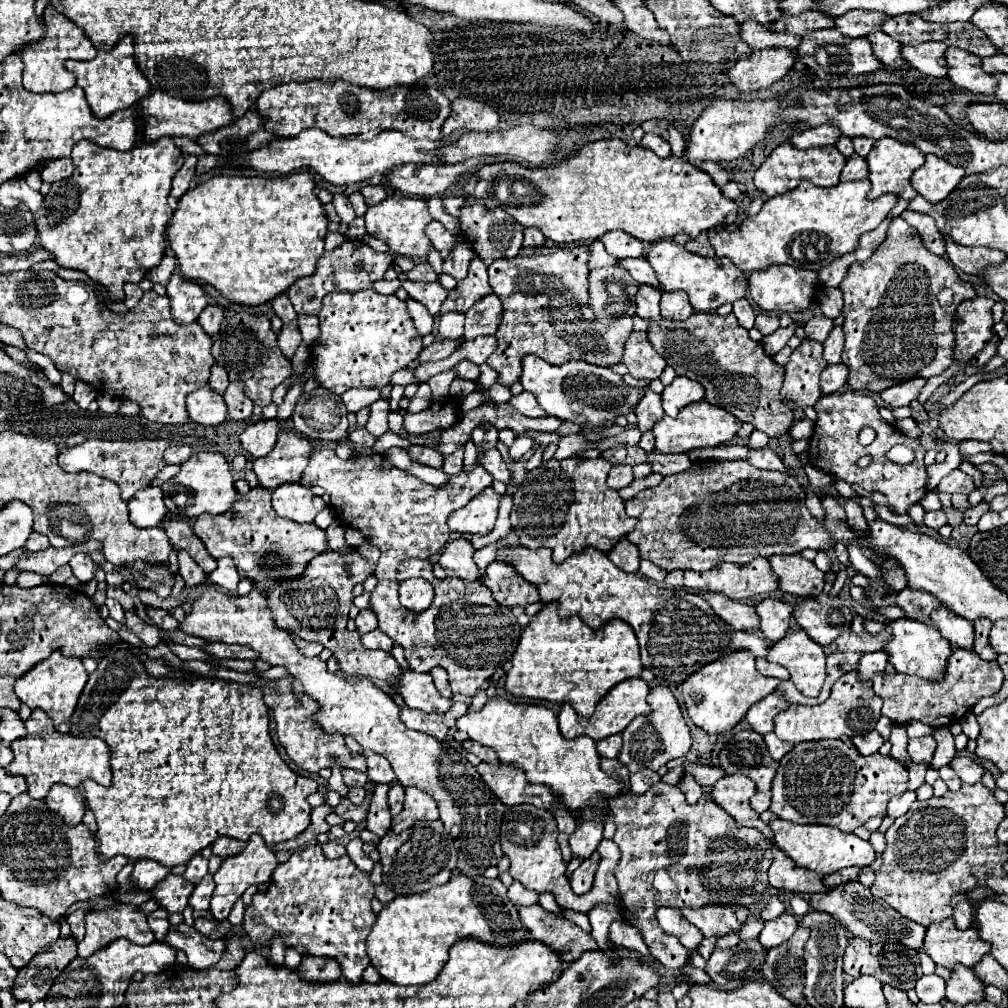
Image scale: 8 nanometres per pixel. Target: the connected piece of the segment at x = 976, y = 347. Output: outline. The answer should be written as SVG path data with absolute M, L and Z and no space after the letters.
M976 296L972 300L964 300L954 314L952 332L956 336L954 344L954 360L970 362L976 352L980 352L988 340L992 338L990 328L992 322L992 298Z

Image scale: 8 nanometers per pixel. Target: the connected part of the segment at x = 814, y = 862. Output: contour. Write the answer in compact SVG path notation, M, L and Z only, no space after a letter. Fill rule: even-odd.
M776 818L770 822L770 828L774 832L774 844L782 852L786 852L796 866L814 870L822 876L834 874L848 866L870 866L876 860L876 852L870 842L858 838L856 834L846 834L834 826L822 826L822 824L800 826L800 824Z

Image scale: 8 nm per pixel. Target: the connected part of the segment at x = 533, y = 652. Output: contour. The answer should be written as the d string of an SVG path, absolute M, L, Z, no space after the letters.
M544 604L538 614L532 616L530 624L522 630L520 644L510 660L510 670L506 672L504 688L512 696L520 698L536 698L536 700L548 700L554 704L570 704L580 716L592 716L596 704L616 686L618 682L626 678L640 676L642 662L640 662L640 650L636 634L630 626L626 626L622 620L612 620L598 632L588 628L578 616L574 618L560 618L556 612L558 604Z

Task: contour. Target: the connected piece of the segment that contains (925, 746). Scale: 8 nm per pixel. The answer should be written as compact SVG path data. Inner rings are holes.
M932 736L910 738L910 742L908 742L908 754L910 754L912 762L916 762L916 764L930 764L934 750L936 750L936 740Z

